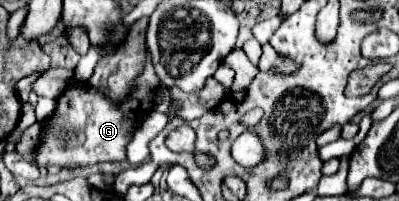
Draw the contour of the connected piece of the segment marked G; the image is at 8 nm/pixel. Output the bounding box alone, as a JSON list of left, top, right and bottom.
[33,59,161,167]

